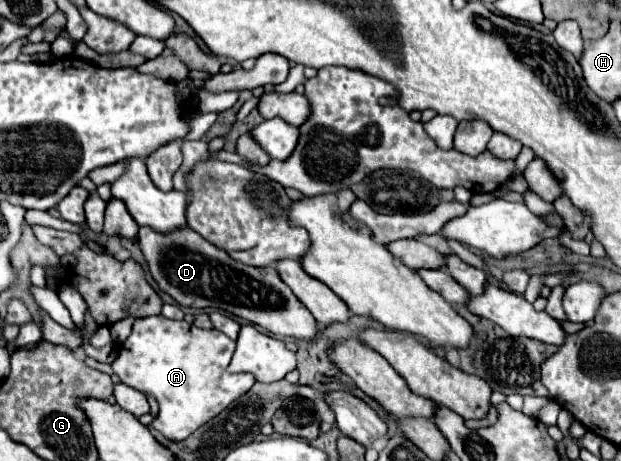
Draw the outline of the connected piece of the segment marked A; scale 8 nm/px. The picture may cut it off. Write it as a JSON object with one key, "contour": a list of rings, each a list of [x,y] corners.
{"contour":[[[162,314],[136,320],[132,326],[130,338],[124,344],[118,344],[116,350],[118,350],[118,358],[112,364],[114,374],[126,386],[132,386],[140,392],[148,392],[158,400],[160,412],[158,412],[156,420],[152,422],[152,426],[160,434],[164,434],[164,438],[170,442],[182,442],[184,438],[188,438],[202,424],[206,424],[208,420],[218,416],[232,400],[236,400],[238,396],[244,396],[244,392],[248,392],[252,388],[252,384],[256,382],[252,374],[228,372],[228,364],[234,354],[234,342],[228,340],[228,336],[224,336],[218,330],[196,328],[194,324],[188,324],[184,320],[180,320],[180,322],[168,320]]]}

